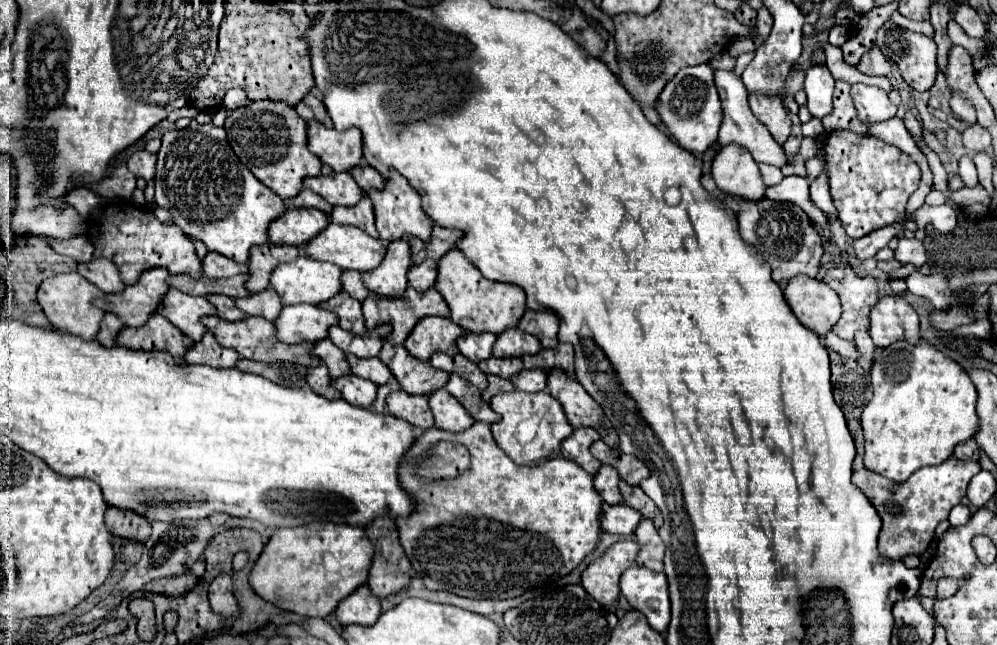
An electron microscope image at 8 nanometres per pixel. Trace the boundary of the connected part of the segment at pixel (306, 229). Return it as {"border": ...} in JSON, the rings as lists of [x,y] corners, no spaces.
{"border":[[[288,208],[268,228],[272,244],[304,246],[328,226],[328,216],[316,208]]]}

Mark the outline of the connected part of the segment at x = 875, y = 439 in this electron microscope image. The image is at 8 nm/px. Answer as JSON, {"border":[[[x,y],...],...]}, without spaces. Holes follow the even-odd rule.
{"border":[[[896,342],[876,352],[870,368],[874,396],[860,420],[866,440],[864,468],[894,482],[908,480],[924,466],[942,464],[956,444],[978,432],[976,388],[966,370],[928,342],[912,350],[902,350],[902,346],[906,344]],[[884,358],[892,360],[884,362]]]}

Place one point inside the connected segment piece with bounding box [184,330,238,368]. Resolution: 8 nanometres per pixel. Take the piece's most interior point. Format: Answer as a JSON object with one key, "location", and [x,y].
{"location":[207,351]}

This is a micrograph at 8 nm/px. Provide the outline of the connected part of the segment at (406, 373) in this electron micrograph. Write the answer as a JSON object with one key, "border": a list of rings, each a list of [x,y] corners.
{"border":[[[384,342],[378,358],[390,368],[400,388],[408,394],[428,396],[430,392],[444,388],[450,378],[448,372],[440,372],[432,368],[428,362],[422,362],[410,356],[404,346],[392,346]]]}

